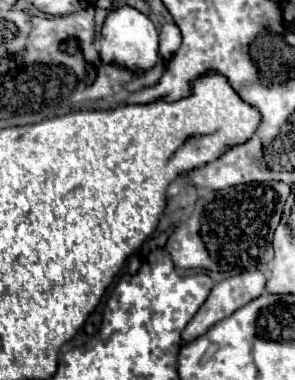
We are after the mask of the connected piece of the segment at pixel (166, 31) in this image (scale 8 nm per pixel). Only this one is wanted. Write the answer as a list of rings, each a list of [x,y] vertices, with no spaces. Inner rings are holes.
[[[167,23],[161,27],[159,31],[159,55],[161,59],[169,61],[173,57],[173,53],[179,49],[181,45],[181,31],[175,23]]]

